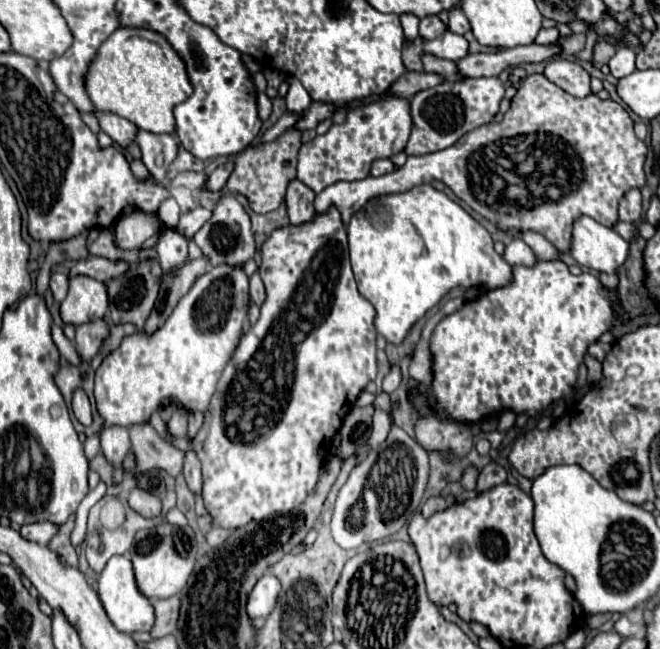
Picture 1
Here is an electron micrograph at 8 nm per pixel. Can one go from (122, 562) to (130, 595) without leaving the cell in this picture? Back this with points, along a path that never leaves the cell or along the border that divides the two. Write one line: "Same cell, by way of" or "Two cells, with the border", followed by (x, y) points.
Same cell, by way of (125, 579)

